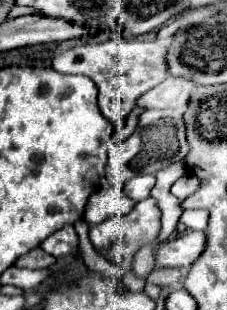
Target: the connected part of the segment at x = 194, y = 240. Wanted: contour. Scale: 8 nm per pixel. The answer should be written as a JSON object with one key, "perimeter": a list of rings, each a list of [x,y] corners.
{"perimeter":[[[188,231],[170,242],[160,244],[156,266],[160,268],[190,268],[204,252],[206,232]]]}

